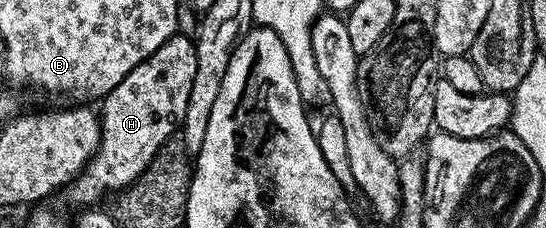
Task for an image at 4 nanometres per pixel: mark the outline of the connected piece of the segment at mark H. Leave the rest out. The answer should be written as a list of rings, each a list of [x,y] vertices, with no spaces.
[[[176,34],[160,50],[156,50],[144,62],[135,68],[101,101],[100,119],[102,121],[102,137],[93,158],[86,168],[68,185],[70,200],[82,206],[94,206],[97,200],[106,195],[117,194],[127,188],[156,158],[160,146],[166,139],[179,131],[180,121],[184,118],[184,110],[188,110],[188,94],[192,94],[192,78],[196,78],[196,50],[191,37]]]

